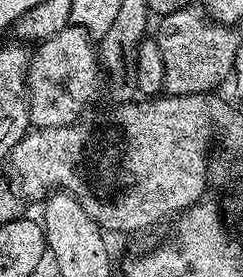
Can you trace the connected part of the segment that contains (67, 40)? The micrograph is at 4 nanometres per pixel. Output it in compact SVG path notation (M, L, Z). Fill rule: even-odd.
M71 25L36 44L29 60L30 124L34 128L69 127L90 110L89 102L101 91L101 79L103 70L94 36L81 27Z

